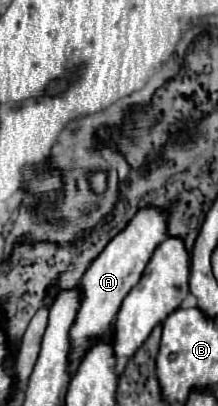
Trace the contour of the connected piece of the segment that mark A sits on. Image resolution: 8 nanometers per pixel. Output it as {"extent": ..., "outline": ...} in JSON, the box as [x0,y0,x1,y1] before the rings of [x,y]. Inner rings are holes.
{"extent":[71,206,167,360],"outline":[[[157,206],[141,208],[127,226],[109,240],[109,244],[103,248],[103,252],[89,264],[87,272],[83,274],[79,286],[83,290],[81,308],[77,312],[77,320],[71,326],[71,360],[79,360],[79,354],[87,350],[87,342],[95,338],[95,334],[103,334],[107,326],[113,324],[115,314],[123,302],[123,298],[129,294],[129,290],[139,282],[147,262],[151,260],[155,248],[167,238],[167,210]]]}

